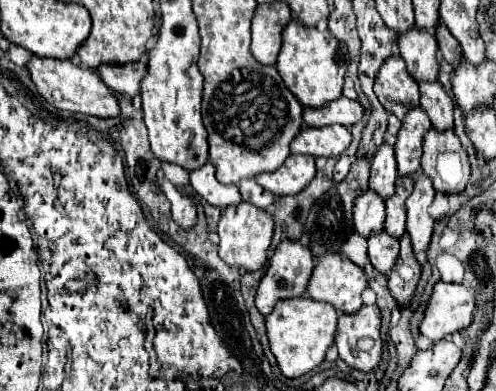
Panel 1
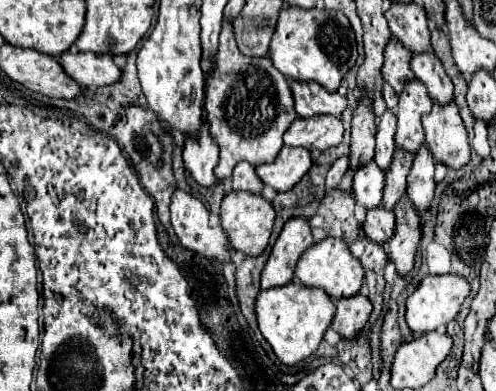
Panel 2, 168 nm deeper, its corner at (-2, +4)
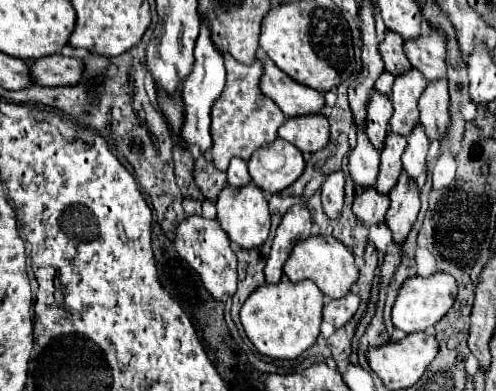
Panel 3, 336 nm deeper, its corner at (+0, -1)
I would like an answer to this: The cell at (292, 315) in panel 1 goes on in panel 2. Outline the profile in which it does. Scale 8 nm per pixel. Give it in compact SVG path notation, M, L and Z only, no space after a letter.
M293 281L283 287L261 291L255 301L255 313L257 313L259 331L273 347L277 359L283 365L297 365L299 361L305 361L311 353L317 351L319 343L323 341L325 331L333 323L335 303L323 289L305 287Z

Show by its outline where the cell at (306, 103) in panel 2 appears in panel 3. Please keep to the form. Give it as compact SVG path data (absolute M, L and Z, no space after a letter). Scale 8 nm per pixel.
M259 54L259 60L263 62L263 76L259 82L261 92L271 98L287 118L317 114L323 110L325 100L321 92L289 80L289 76L281 74L281 70L277 70L277 66L273 66L267 56Z

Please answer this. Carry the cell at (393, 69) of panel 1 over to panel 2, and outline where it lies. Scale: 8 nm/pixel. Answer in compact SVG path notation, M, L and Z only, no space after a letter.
M391 37L391 41L387 43L387 49L385 49L385 63L383 63L381 71L383 71L385 83L391 85L397 95L403 93L405 83L415 79L409 63L411 63L411 53L395 37Z

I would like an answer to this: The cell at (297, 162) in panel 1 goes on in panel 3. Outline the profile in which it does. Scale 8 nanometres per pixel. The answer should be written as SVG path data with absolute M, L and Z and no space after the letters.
M277 138L269 146L253 152L249 158L249 174L251 180L265 192L281 192L291 186L305 168L305 160L301 150L297 150L291 142Z

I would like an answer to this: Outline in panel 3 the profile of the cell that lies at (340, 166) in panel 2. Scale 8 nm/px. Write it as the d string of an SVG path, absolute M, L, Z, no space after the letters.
M343 172L331 174L325 184L321 186L321 200L323 200L323 212L327 218L339 218L343 208Z

